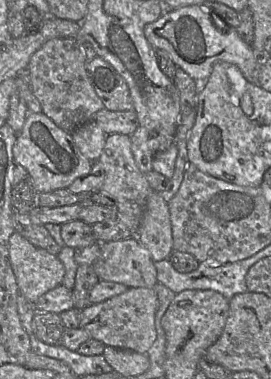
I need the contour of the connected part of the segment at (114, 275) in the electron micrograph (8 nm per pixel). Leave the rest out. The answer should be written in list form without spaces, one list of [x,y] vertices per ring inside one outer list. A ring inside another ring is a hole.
[[[136,236],[101,244],[101,253],[92,264],[100,280],[124,284],[128,288],[153,288],[158,283],[155,262]]]

